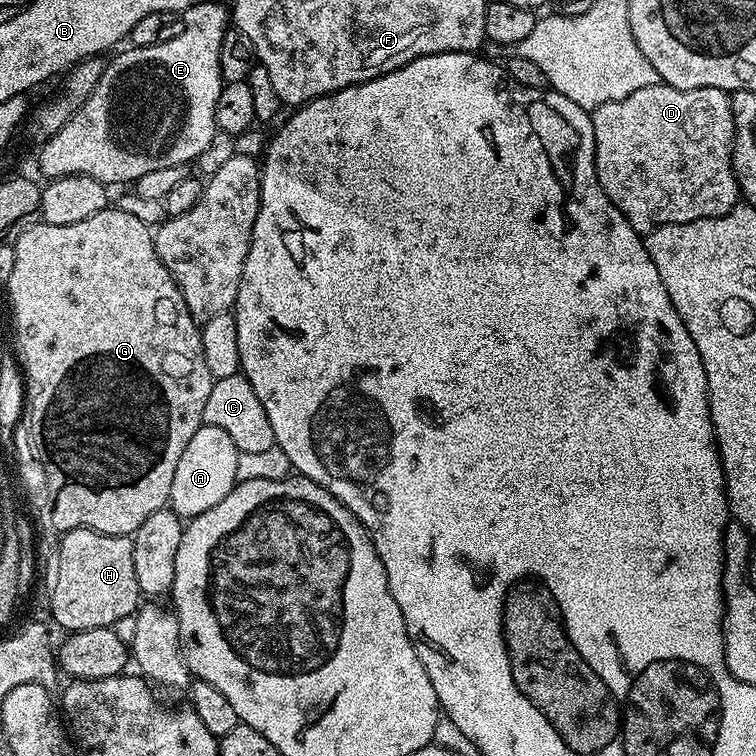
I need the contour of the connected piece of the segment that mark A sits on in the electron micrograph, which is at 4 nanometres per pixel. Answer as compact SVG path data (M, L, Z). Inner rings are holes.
M203 423L199 430L186 442L186 450L182 450L182 458L174 469L174 486L170 486L170 506L182 518L191 518L210 510L210 506L218 506L226 494L237 484L238 454L234 441L226 430L218 430L218 426Z

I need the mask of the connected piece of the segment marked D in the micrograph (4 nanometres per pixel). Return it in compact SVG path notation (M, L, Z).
M657 82L642 90L634 90L634 94L626 98L591 109L590 115L594 126L598 182L606 198L618 206L636 232L647 234L663 224L725 216L741 199L732 169L732 143L736 131L729 93L717 88L678 90Z

